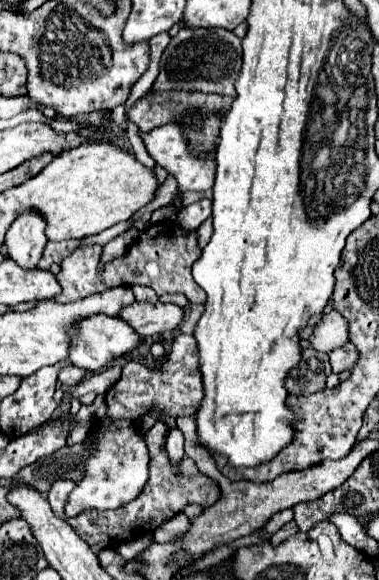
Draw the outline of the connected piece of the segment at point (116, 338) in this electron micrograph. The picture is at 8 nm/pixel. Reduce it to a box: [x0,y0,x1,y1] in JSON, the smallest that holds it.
[67,314,143,372]

